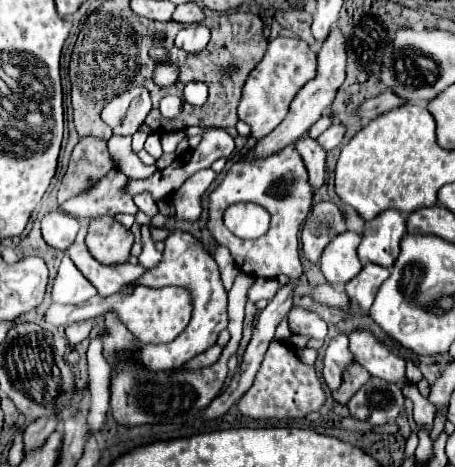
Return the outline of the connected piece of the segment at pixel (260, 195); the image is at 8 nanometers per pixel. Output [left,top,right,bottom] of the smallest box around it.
[209,146,313,280]

